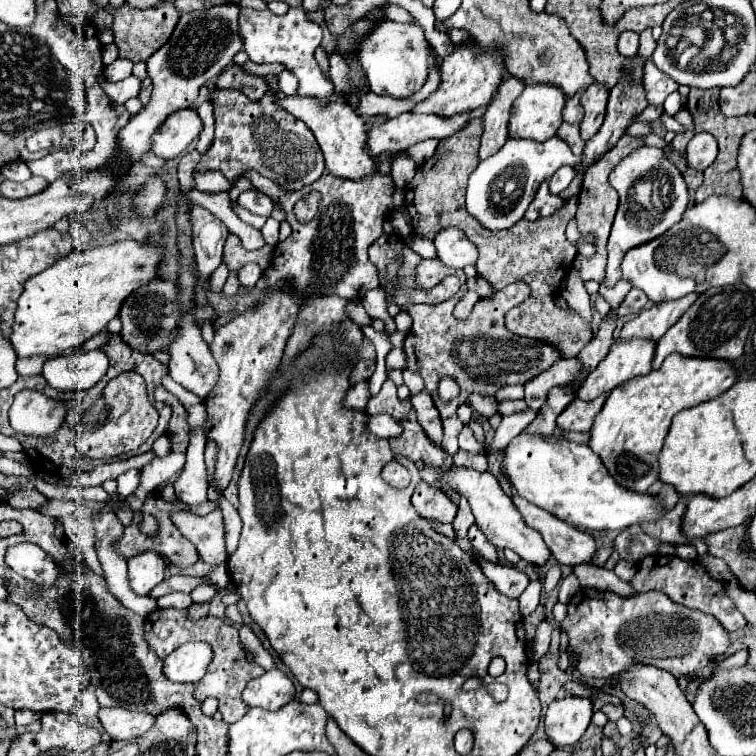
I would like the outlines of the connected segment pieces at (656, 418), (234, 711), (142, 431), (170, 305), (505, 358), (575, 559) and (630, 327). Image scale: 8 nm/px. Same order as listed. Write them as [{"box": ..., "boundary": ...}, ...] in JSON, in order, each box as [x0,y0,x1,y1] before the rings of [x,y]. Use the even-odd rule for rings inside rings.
[{"box":[590,354,738,492],"boundary":[[[670,354],[658,370],[652,370],[648,376],[630,378],[608,394],[590,430],[590,448],[602,458],[618,484],[646,492],[660,476],[658,456],[674,414],[722,394],[736,382],[738,368],[730,360]]]},{"box":[144,608,264,724],"boundary":[[[166,608],[166,610],[154,610],[148,618],[146,618],[146,626],[144,626],[144,638],[148,642],[148,646],[158,654],[158,658],[164,660],[164,652],[172,652],[178,646],[186,644],[186,642],[204,641],[208,642],[214,650],[214,660],[212,666],[208,668],[208,674],[198,682],[196,688],[196,698],[204,700],[208,696],[218,698],[220,706],[218,710],[222,712],[224,720],[228,724],[234,724],[236,720],[240,720],[246,712],[248,706],[244,706],[244,702],[240,702],[240,692],[244,690],[244,686],[264,674],[264,670],[260,666],[254,666],[246,660],[246,656],[240,652],[240,642],[238,642],[238,628],[234,624],[226,624],[222,618],[216,616],[208,616],[202,618],[200,622],[188,622],[186,610],[176,610],[176,608]]]},{"box":[78,372,158,460],"boundary":[[[124,372],[124,374],[118,374],[116,378],[112,378],[106,384],[102,396],[108,406],[108,416],[102,424],[98,424],[92,430],[84,430],[78,436],[78,448],[88,458],[110,460],[122,452],[130,452],[130,450],[136,450],[138,446],[142,446],[142,442],[152,434],[152,430],[158,424],[158,410],[148,400],[144,378],[136,372]]]},{"box":[120,280,184,354],"boundary":[[[162,280],[150,282],[148,286],[142,286],[142,290],[136,290],[136,294],[128,296],[128,302],[124,302],[120,310],[122,320],[122,340],[136,352],[152,354],[156,350],[168,352],[168,346],[180,336],[180,324],[184,320],[184,304],[180,300],[180,290],[174,282]]]},{"box":[404,282,562,454],"boundary":[[[520,282],[518,286],[508,286],[500,292],[496,292],[490,298],[480,298],[470,316],[466,320],[456,320],[454,318],[454,308],[462,300],[466,293],[464,288],[460,288],[458,294],[452,298],[432,306],[432,304],[414,304],[408,308],[410,316],[414,318],[414,324],[404,340],[404,354],[406,354],[406,368],[412,372],[418,372],[424,382],[426,390],[432,394],[434,404],[440,412],[442,426],[444,426],[444,440],[442,446],[454,454],[458,450],[458,434],[464,428],[460,422],[456,408],[464,402],[468,402],[470,394],[480,394],[480,396],[494,396],[502,386],[512,386],[512,384],[526,384],[544,370],[548,370],[554,362],[562,360],[560,352],[548,344],[540,342],[534,338],[524,338],[518,334],[512,334],[506,324],[504,316],[512,306],[518,306],[522,300],[530,296],[530,286],[526,282]],[[442,376],[452,376],[458,380],[462,392],[454,402],[444,404],[438,394],[438,380]]]},{"box":[510,486,596,566],"boundary":[[[510,486],[510,498],[516,510],[522,514],[524,522],[542,534],[546,546],[560,564],[576,566],[580,562],[590,562],[596,550],[594,538],[590,534],[576,530],[558,518],[552,518],[552,514],[540,510],[538,506],[532,506],[530,502],[524,502],[524,498],[516,494],[514,486]]]},{"box":[620,294,698,340],"boundary":[[[688,294],[684,298],[668,300],[652,304],[628,320],[620,332],[620,340],[624,338],[654,338],[660,340],[664,332],[696,302],[698,294]]]}]

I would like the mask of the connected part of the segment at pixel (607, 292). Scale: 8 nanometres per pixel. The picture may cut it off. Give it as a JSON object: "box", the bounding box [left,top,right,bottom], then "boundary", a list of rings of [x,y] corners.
{"box":[600,280,632,318],"boundary":[[[620,280],[614,288],[600,288],[600,294],[608,300],[608,304],[610,304],[610,318],[616,318],[618,312],[618,306],[620,306],[620,302],[624,300],[624,296],[628,294],[628,290],[630,290],[632,286],[628,286],[628,282],[624,282],[624,280]]]}

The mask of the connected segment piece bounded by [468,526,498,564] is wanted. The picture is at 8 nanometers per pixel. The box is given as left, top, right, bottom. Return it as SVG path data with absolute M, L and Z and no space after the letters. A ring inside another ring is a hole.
M472 526L468 536L470 536L470 542L472 542L474 550L478 552L478 556L482 556L484 560L488 560L492 564L498 564L498 552L496 552L496 548L484 538L484 534L478 530L478 526Z

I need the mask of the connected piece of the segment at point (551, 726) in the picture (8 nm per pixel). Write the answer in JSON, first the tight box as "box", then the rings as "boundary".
{"box":[546,698,594,744],"boundary":[[[562,698],[554,700],[546,714],[546,734],[552,740],[552,744],[576,744],[582,734],[586,732],[590,718],[594,714],[594,704],[588,698]]]}

